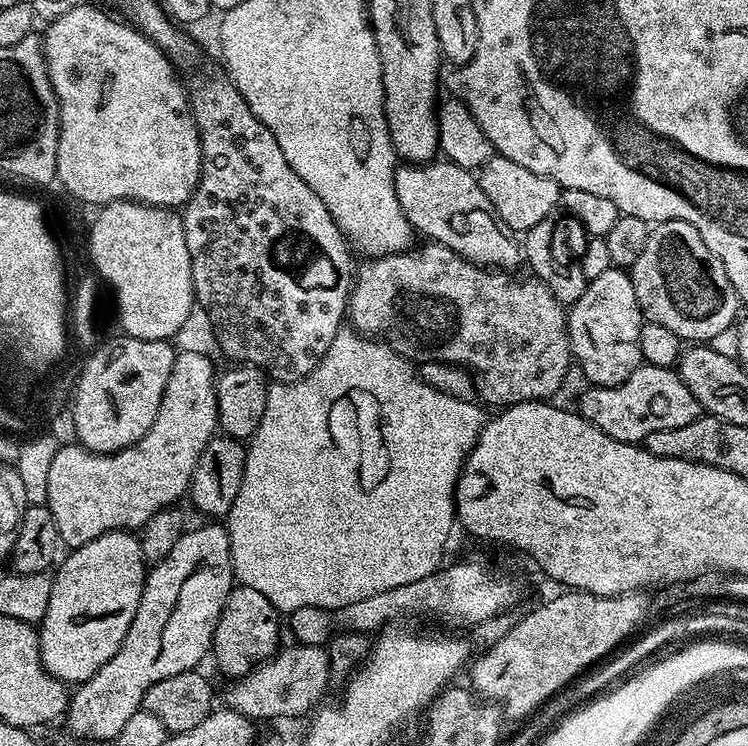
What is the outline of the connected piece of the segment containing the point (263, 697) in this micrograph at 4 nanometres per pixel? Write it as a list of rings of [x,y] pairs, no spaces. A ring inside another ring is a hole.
[[[298,643],[291,647],[281,647],[275,656],[257,664],[245,676],[235,677],[224,692],[224,700],[228,703],[225,705],[254,722],[276,720],[279,716],[307,717],[325,699],[324,691],[330,688],[332,667],[328,661],[328,649]]]

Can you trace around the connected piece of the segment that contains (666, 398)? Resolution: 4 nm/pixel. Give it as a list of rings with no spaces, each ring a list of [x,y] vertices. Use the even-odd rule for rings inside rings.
[[[641,363],[634,374],[618,386],[585,389],[578,405],[580,415],[610,438],[627,444],[640,444],[646,434],[654,434],[654,430],[674,430],[674,426],[686,426],[686,422],[694,422],[702,415],[694,394],[690,394],[686,382],[682,382],[679,371],[672,368]]]

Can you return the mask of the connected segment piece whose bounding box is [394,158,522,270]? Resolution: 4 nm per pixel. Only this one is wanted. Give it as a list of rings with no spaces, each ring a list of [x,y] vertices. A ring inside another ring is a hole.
[[[436,158],[429,163],[401,163],[396,169],[394,190],[398,194],[398,206],[411,222],[413,229],[429,241],[445,244],[471,264],[493,270],[516,270],[522,264],[522,248],[517,237],[501,224],[490,206],[490,198],[482,190],[479,179],[469,169]]]

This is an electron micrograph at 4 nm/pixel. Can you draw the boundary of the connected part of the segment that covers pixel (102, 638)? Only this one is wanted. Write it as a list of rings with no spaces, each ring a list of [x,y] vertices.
[[[128,530],[107,532],[67,554],[55,569],[50,606],[46,606],[38,631],[45,670],[65,684],[76,686],[98,674],[118,654],[126,630],[138,614],[146,564],[139,539]]]

